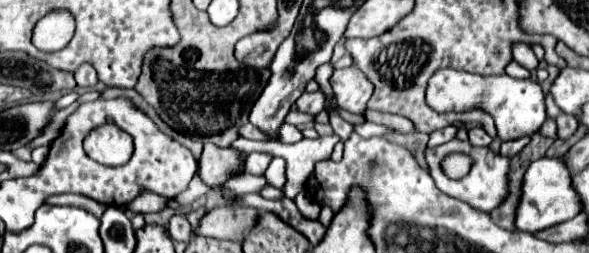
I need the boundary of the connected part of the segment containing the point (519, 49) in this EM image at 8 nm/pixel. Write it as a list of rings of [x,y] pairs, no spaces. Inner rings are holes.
[[[516,44],[514,46],[514,60],[518,64],[522,64],[524,68],[528,68],[528,70],[536,70],[538,68],[538,58],[532,52],[532,48],[526,46],[526,44]]]

